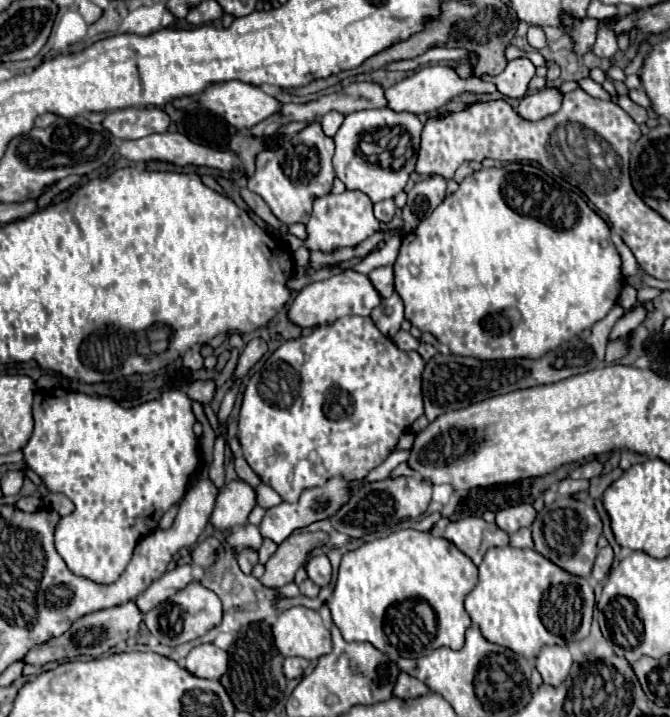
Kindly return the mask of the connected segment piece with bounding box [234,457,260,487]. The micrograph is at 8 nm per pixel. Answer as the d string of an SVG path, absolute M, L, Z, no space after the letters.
M238 457L234 465L236 465L236 473L238 473L238 477L240 477L242 481L246 481L246 483L248 483L248 485L252 485L252 487L256 487L256 485L260 483L258 475L252 471L252 467L246 463L246 459L244 459L244 457Z

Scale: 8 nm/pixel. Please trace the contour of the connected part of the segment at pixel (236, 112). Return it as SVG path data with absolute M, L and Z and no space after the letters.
M242 81L210 85L198 99L206 109L218 113L236 129L250 129L266 117L280 113L282 107L278 99L264 93L260 87Z

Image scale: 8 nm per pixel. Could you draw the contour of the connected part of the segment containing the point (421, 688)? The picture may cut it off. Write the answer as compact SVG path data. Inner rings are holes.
M402 673L398 677L398 683L396 683L396 689L394 689L394 695L400 697L400 699L406 699L406 697L420 697L420 695L426 695L430 689L426 687L426 683L422 683L420 679L408 675L408 673Z

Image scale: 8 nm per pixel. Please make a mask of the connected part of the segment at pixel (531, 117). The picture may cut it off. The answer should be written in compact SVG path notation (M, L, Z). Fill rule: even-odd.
M546 87L538 93L524 95L516 111L520 113L520 117L528 121L538 121L544 119L546 115L556 113L560 109L560 103L562 103L562 93L558 91L558 87Z

